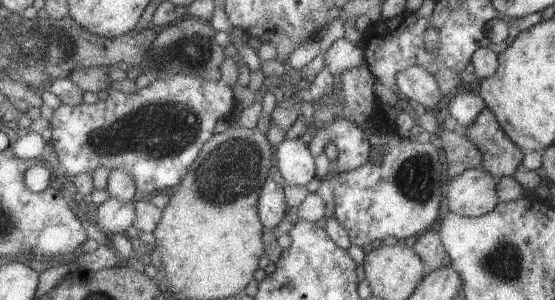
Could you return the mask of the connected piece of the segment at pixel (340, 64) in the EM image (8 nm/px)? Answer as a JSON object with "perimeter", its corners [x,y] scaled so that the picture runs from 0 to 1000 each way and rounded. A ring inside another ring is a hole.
{"perimeter":[[[613,117],[611,130],[600,137],[589,167],[580,173],[580,190],[604,283],[613,280],[613,253],[622,230],[645,223],[656,207],[650,153],[636,153]]]}

